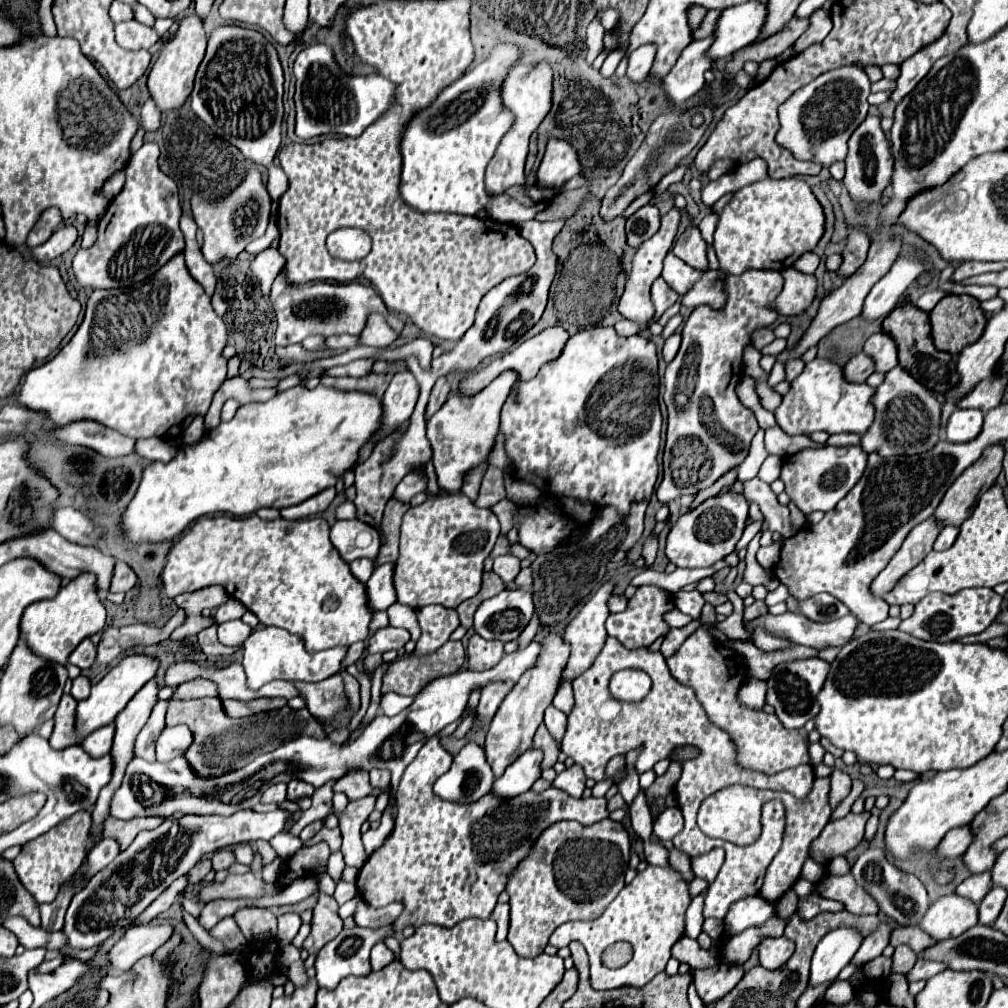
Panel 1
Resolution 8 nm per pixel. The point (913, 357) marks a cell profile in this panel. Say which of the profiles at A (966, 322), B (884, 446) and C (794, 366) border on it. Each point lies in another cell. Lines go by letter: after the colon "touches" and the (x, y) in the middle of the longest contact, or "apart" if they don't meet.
A: touches (932, 338)
B: touches (916, 379)
C: apart

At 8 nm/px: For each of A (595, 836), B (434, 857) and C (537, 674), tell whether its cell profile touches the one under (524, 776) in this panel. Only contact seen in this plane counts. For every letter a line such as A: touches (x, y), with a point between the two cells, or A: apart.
A: apart
B: touches (510, 797)
C: touches (513, 762)

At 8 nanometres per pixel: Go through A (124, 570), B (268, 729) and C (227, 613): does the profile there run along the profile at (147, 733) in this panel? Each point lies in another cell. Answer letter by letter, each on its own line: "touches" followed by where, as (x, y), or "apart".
A: apart
B: touches (165, 714)
C: apart

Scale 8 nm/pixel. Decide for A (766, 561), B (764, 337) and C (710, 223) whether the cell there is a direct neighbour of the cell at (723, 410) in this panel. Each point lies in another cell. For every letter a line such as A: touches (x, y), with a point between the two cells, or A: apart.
A: apart
B: touches (758, 329)
C: apart

